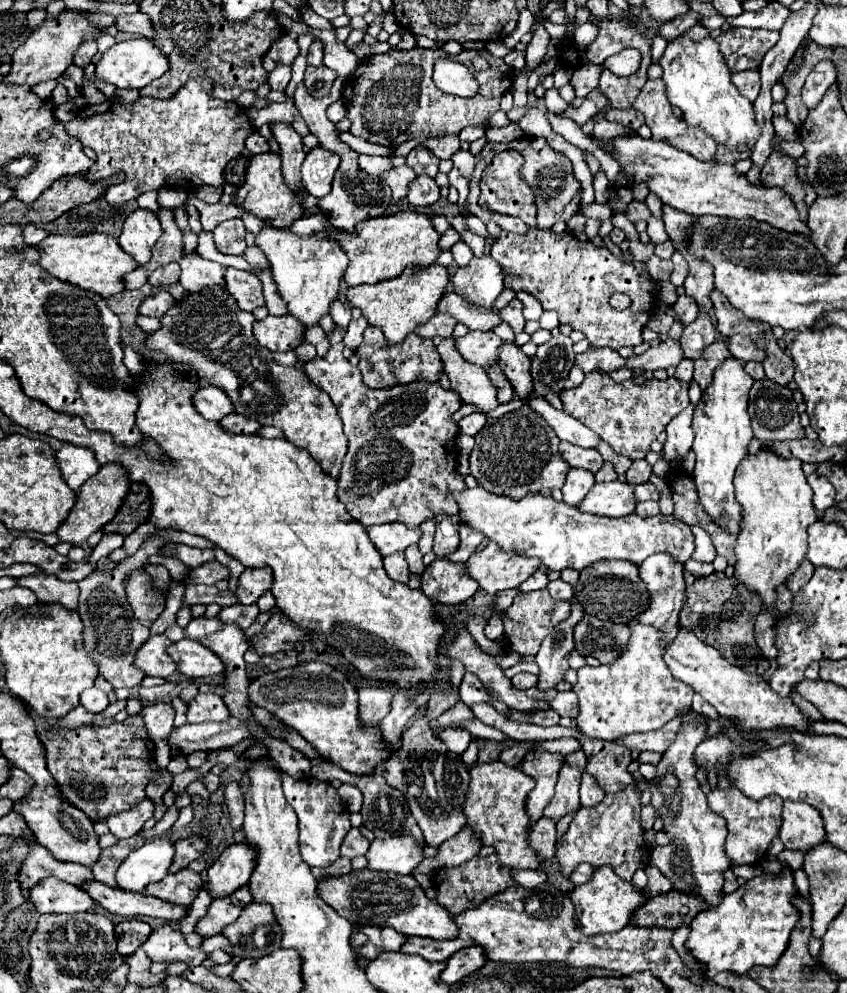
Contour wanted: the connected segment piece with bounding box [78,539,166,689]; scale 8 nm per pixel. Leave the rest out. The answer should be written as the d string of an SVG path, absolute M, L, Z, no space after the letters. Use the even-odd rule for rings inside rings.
M152 539L146 545L142 545L142 549L138 549L136 555L130 555L124 561L120 561L116 569L112 569L112 573L94 571L78 583L80 587L78 615L84 623L84 631L82 631L84 649L90 653L100 675L116 689L120 687L132 689L140 685L140 681L144 679L144 673L134 667L132 655L150 637L150 631L144 625L140 625L140 621L132 617L132 609L128 609L128 599L124 593L124 577L128 577L128 573L136 571L140 565L148 563L148 557L156 555L164 543L166 539Z

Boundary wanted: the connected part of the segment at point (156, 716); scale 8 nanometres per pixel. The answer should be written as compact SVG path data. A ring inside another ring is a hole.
M158 701L158 703L150 703L142 709L140 713L144 717L144 725L148 729L148 735L154 741L164 741L168 739L172 727L174 727L174 709L170 703Z

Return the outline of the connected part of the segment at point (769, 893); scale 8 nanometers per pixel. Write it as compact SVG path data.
M784 869L782 875L764 873L754 877L734 893L724 895L718 907L706 909L694 917L686 947L700 963L704 963L704 973L708 977L720 971L732 971L736 975L748 973L752 965L776 965L800 919L800 911L792 903L796 895L798 891L790 869Z

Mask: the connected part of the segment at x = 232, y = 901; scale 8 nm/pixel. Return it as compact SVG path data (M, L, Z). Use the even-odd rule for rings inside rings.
M240 887L238 891L234 891L230 897L222 897L222 899L214 899L208 907L208 913L196 923L196 933L200 933L202 937L212 937L218 935L226 925L234 923L240 915L240 911L252 901L252 895L248 891L248 887Z

